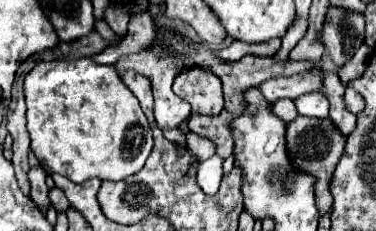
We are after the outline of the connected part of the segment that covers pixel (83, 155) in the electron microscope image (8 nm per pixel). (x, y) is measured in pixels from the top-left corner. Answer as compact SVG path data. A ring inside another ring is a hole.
M90 57L76 61L40 61L26 75L24 95L28 105L28 131L32 139L30 149L48 175L58 173L74 183L84 183L94 177L100 181L122 181L144 167L152 151L152 131L138 99L122 83L114 67L98 65Z

